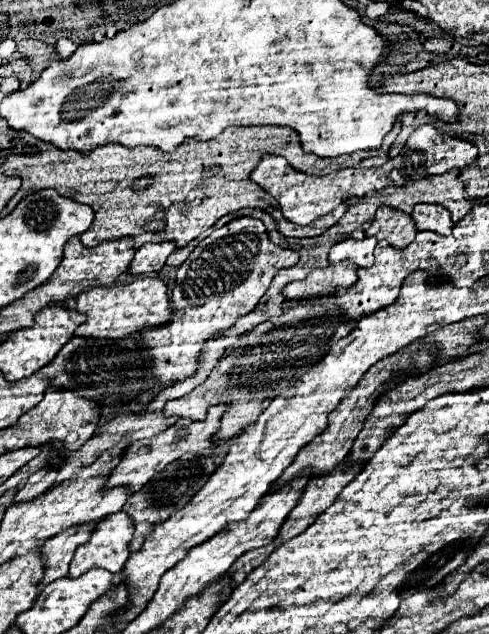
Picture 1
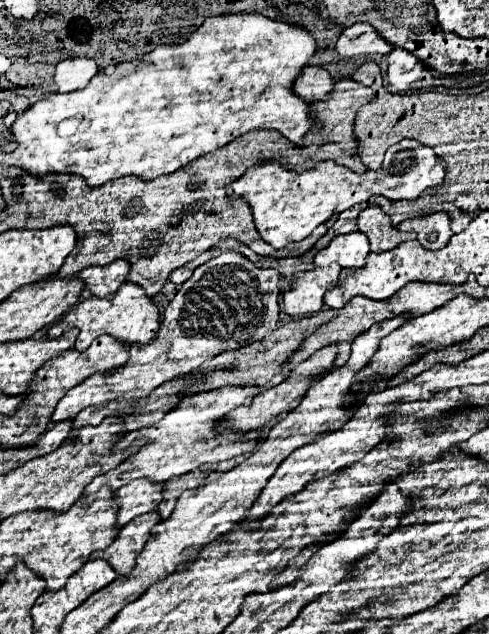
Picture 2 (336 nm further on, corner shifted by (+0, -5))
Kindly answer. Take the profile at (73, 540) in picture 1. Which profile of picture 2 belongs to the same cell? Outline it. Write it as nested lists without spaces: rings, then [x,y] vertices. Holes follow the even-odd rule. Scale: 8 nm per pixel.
[[[139,479],[139,481],[127,483],[123,489],[119,489],[119,495],[117,495],[117,503],[121,505],[121,509],[117,513],[119,525],[123,527],[133,517],[157,509],[157,505],[163,501],[163,489],[165,489],[163,485],[165,483],[159,483],[159,481]]]

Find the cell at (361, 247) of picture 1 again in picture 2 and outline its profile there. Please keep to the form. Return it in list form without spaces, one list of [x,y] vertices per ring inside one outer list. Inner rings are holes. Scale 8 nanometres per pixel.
[[[355,231],[349,235],[337,235],[329,247],[321,249],[315,255],[315,267],[325,267],[331,263],[339,263],[341,267],[363,267],[365,257],[369,255],[369,241],[363,233]]]

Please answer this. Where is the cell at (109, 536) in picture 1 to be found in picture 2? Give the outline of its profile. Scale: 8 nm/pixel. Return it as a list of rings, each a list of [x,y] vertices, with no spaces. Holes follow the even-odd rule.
[[[151,511],[131,519],[123,529],[120,529],[119,535],[110,546],[92,553],[89,559],[106,560],[118,575],[131,573],[135,559],[139,557],[139,553],[143,551],[143,545],[147,543],[151,527],[157,525],[159,521],[161,521],[159,511]]]

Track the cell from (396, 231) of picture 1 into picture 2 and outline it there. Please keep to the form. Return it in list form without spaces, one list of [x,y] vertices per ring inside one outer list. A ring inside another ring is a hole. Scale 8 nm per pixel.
[[[369,205],[357,217],[357,227],[361,233],[367,235],[371,243],[371,251],[381,253],[397,247],[399,243],[411,239],[409,233],[401,233],[391,225],[389,215],[385,215],[377,205]]]

